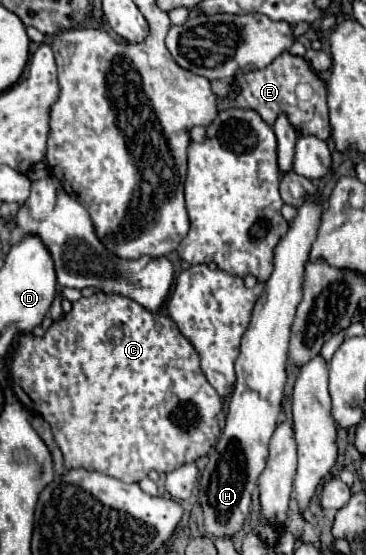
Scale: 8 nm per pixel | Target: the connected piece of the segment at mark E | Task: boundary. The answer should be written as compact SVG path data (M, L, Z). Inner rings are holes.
M280 54L270 66L262 70L254 70L242 76L236 76L228 82L224 80L212 80L212 90L218 98L218 110L228 108L242 108L242 110L256 110L264 122L270 126L276 122L276 118L286 112L292 126L296 126L298 134L312 134L320 140L328 140L330 128L328 128L328 106L326 106L326 82L320 80L320 76L310 68L310 62L304 60L304 56L294 54ZM234 84L238 84L240 92L230 98ZM298 88L304 88L298 92Z

